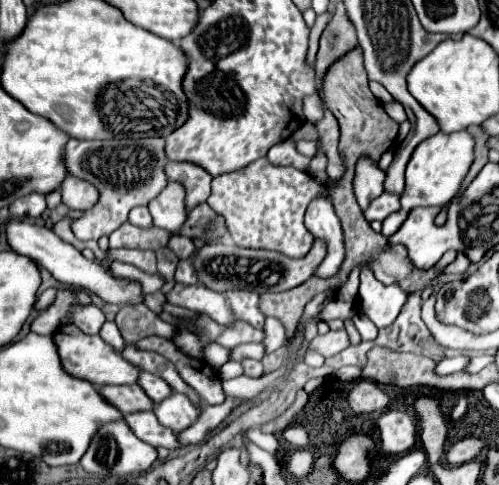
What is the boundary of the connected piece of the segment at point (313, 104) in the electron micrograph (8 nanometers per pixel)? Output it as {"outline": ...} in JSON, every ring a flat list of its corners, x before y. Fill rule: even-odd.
{"outline":[[310,95,304,99,304,115,308,121,320,121,324,113,320,113,320,99,318,95]]}

